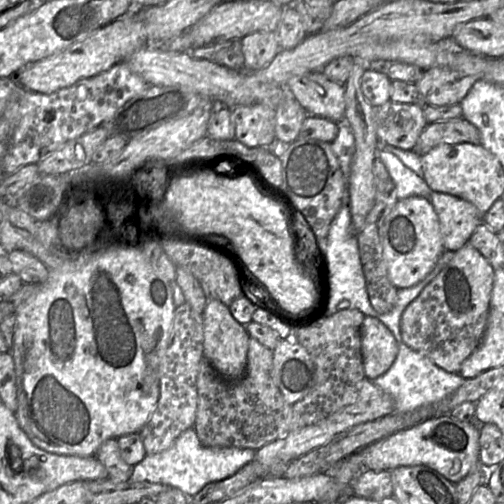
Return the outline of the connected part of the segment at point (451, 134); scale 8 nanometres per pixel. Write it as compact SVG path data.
M463 117L428 124L417 141L415 152L425 154L442 144L481 144L478 128Z

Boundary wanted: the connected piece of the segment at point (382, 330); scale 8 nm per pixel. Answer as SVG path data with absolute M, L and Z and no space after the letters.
M372 316L364 318L361 340L365 377L373 381L390 369L397 357L398 345L387 326Z

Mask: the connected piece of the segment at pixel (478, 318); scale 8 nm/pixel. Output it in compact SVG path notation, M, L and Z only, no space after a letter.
M470 243L455 252L453 258L404 310L401 336L406 345L427 356L435 365L449 373L459 373L464 361L480 345L487 326L494 269Z

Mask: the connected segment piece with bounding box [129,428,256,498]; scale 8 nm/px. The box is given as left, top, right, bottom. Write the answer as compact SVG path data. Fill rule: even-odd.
M193 428L184 431L166 451L146 455L134 466L129 482L150 482L180 489L189 498L211 482L233 476L239 469L255 460L256 451L250 448L216 448L202 444Z

